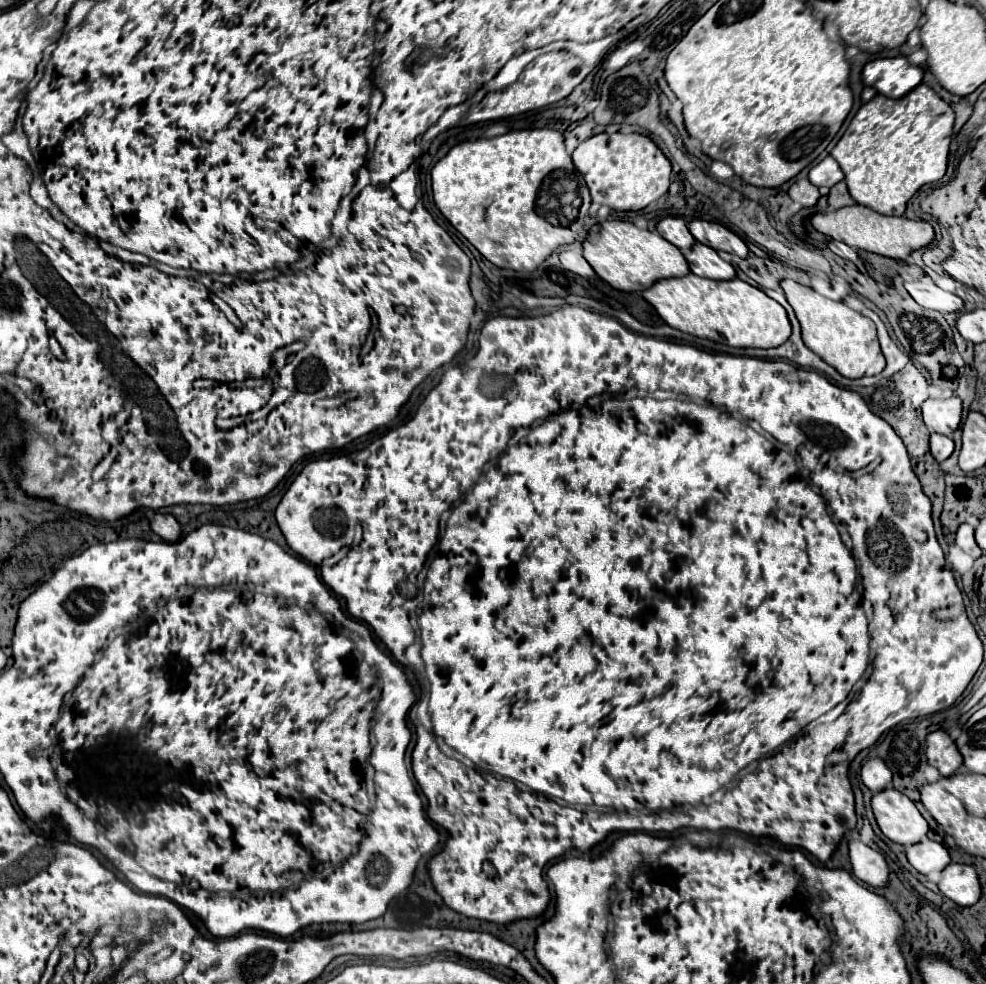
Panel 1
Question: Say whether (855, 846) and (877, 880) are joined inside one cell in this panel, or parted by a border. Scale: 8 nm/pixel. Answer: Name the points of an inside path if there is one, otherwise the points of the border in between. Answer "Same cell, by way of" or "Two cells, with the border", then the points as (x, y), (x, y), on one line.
Same cell, by way of (864, 864)

